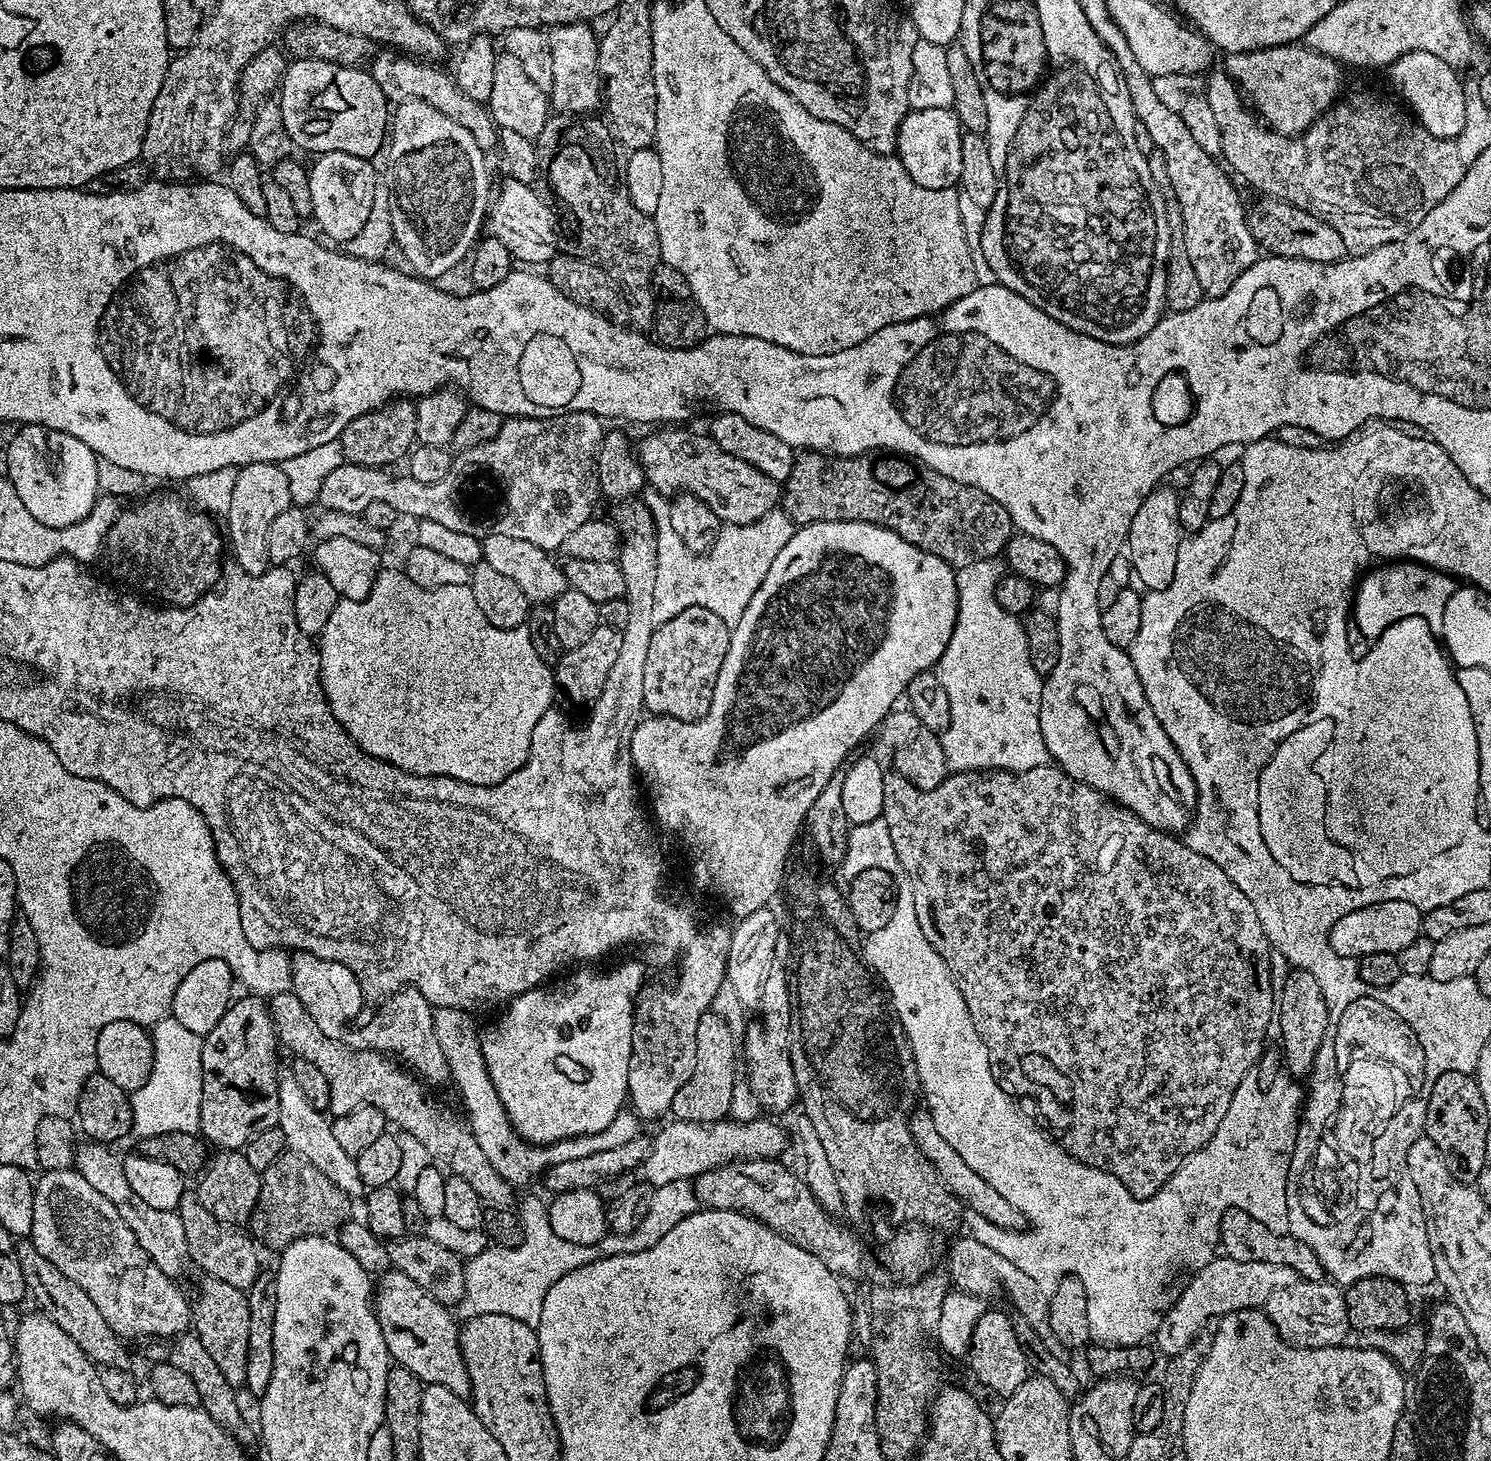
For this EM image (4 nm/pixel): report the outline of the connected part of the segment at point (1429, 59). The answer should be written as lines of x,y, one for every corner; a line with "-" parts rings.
1411,52
1391,65
1390,72
1408,99
1407,107
1417,120
1436,136
1456,138
1466,126
1467,100
1464,84
1456,77
1457,69
1429,52

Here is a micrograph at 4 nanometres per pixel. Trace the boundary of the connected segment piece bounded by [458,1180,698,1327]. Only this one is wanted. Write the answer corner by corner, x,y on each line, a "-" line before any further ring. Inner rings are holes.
674,1181
669,1185
662,1185
658,1188
660,1200
653,1199
648,1205
648,1211
640,1219
640,1224
630,1234
624,1236
620,1233
608,1232
592,1245
580,1245
570,1240
566,1240
552,1228
549,1205
546,1200
532,1194
526,1197
520,1208
520,1217
524,1224
524,1238
522,1243
512,1248
502,1248
490,1246
482,1254
469,1257
465,1261
464,1273
466,1274
466,1290
458,1308
462,1310
463,1317
481,1316
482,1314
500,1313
508,1317
518,1318
519,1321
526,1322
527,1325
536,1327
540,1323
542,1314
542,1304
551,1286
558,1282
559,1278
565,1277
572,1270
580,1266
588,1265
590,1262
601,1260
604,1257
621,1256
622,1254
641,1253
642,1250
652,1249
662,1237
670,1232
677,1222
697,1211
698,1199
695,1187
689,1181

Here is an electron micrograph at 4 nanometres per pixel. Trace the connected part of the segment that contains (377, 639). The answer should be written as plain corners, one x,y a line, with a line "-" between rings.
381,571
376,577
372,592
364,601
337,599
334,614
330,622
320,631
318,637
320,653
320,684
328,700
328,709
334,718
347,730
348,737
366,754
384,760
387,764
398,766
416,776
449,776
471,784
497,784
514,774
533,755
532,735
540,724
540,719
548,712
554,692
554,672
549,661
542,659
531,631
527,627
503,628
490,619
480,607
478,598
468,584
462,586
442,586
441,588
423,588
403,571

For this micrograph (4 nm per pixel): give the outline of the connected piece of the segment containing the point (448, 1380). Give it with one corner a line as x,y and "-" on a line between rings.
389,1270
379,1279
374,1284
374,1307
389,1357
397,1365
412,1371
424,1386
438,1384
456,1396
471,1397
470,1378
466,1374
466,1362
460,1353
460,1328
452,1321
452,1316
448,1313
451,1311
434,1300
426,1290
422,1290
422,1286
418,1286
418,1282
414,1282
414,1278
405,1272

